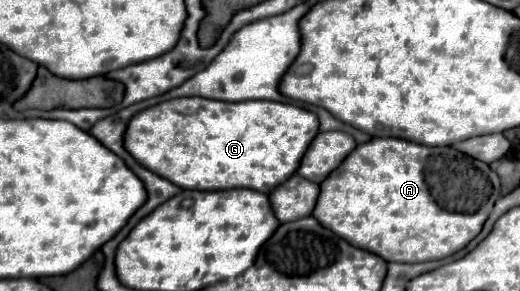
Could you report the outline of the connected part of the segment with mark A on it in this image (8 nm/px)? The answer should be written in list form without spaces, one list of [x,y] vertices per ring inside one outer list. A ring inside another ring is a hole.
[[[370,139],[366,143],[360,143],[344,161],[338,169],[332,171],[332,175],[320,183],[320,195],[316,201],[316,207],[312,211],[312,215],[316,217],[316,221],[320,221],[320,225],[324,225],[326,229],[330,229],[332,233],[336,233],[338,237],[344,237],[350,245],[356,245],[360,249],[366,249],[370,253],[376,253],[378,257],[382,257],[384,261],[404,261],[404,263],[416,263],[416,261],[432,261],[432,259],[444,259],[454,255],[456,251],[464,249],[480,231],[484,221],[490,215],[492,205],[496,203],[496,199],[500,197],[500,181],[498,175],[482,161],[476,161],[472,157],[464,157],[464,153],[456,151],[454,147],[426,147],[426,145],[416,145],[404,139]]]

